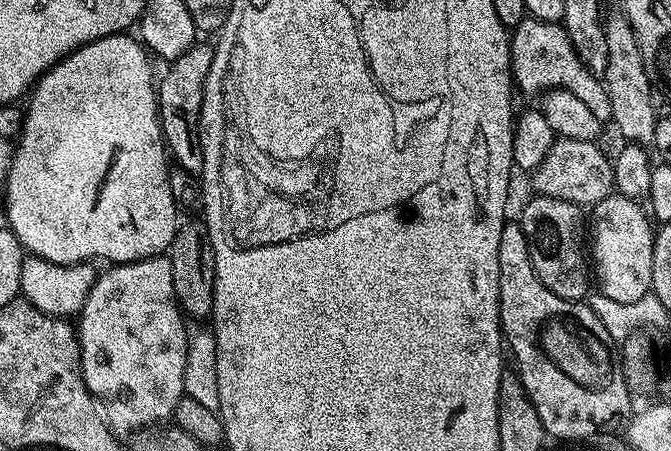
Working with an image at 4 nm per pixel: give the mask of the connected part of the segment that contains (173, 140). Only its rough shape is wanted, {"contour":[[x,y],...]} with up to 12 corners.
{"contour":[[193,44],[158,80],[171,159],[204,171],[200,115],[215,47]]}

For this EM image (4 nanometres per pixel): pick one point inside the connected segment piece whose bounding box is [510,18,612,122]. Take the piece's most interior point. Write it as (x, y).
(543, 57)

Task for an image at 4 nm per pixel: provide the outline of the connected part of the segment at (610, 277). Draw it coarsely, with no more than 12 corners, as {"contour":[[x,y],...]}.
{"contour":[[639,200],[590,208],[594,284],[611,301],[652,291],[654,224]]}

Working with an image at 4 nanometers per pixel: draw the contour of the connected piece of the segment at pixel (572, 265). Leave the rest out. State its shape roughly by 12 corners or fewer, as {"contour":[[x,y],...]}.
{"contour":[[532,198],[518,223],[546,290],[590,292],[581,205]]}

